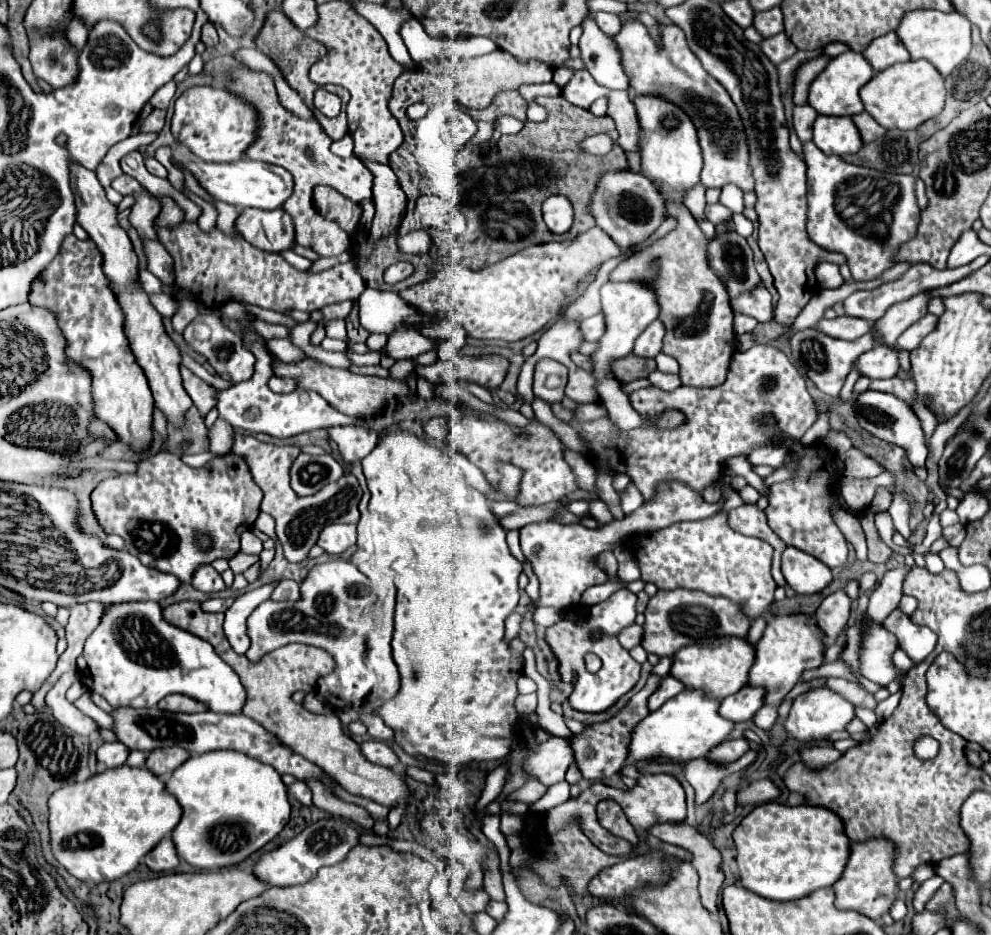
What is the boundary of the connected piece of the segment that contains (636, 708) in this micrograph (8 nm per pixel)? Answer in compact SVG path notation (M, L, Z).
M649 675L645 687L629 699L627 707L619 715L615 715L613 719L609 719L605 723L589 725L589 727L585 727L585 731L581 731L577 735L571 735L569 741L571 741L571 747L575 751L575 763L579 765L585 779L601 781L601 779L607 779L607 777L615 775L623 767L623 763L627 759L627 749L629 749L629 743L631 743L631 733L633 733L635 725L639 723L639 719L647 717L647 713L649 713L647 699L653 691L657 691L659 683L661 683L661 677Z

